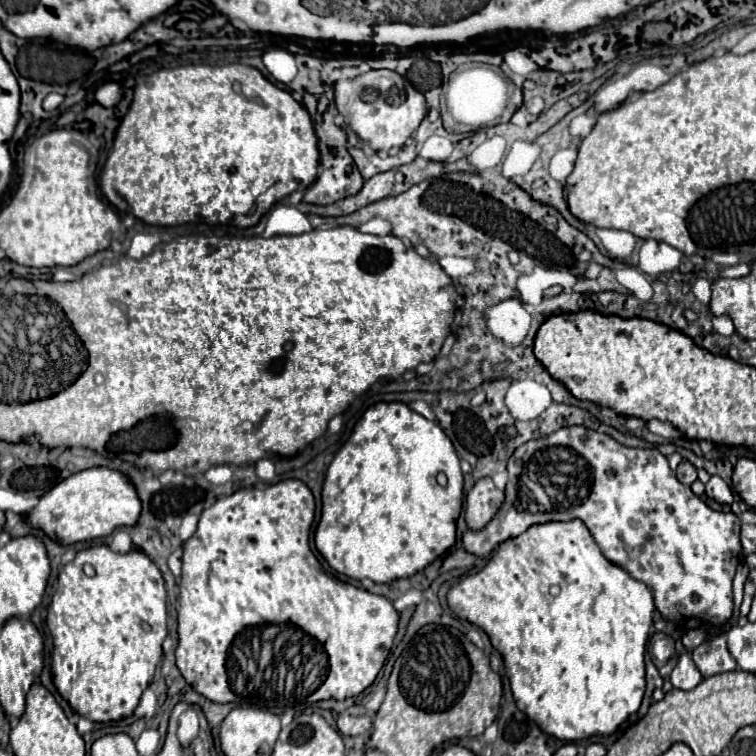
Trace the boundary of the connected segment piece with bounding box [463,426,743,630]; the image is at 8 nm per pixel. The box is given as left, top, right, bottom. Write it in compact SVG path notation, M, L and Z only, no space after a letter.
M573 426L573 428L561 428L557 430L553 436L549 436L547 440L529 440L529 444L523 444L521 448L517 448L517 452L513 452L513 456L509 458L509 464L507 464L507 470L509 470L509 482L507 482L507 488L505 488L505 502L503 506L499 508L497 516L481 530L481 532L473 532L473 530L467 530L463 534L463 548L481 558L481 556L487 556L489 552L493 552L493 548L497 544L501 544L503 540L507 538L513 538L513 536L519 536L521 532L525 532L529 526L533 524L543 524L543 522L551 522L551 520L573 520L573 518L579 518L583 520L583 524L589 528L593 540L599 544L603 556L607 560L611 560L613 564L621 566L623 570L627 570L635 580L647 584L647 588L653 592L653 600L655 600L655 608L661 612L661 616L667 620L667 622L675 622L679 624L681 628L689 630L689 628L721 628L733 614L733 590L731 590L731 584L733 584L733 576L735 576L735 570L737 570L737 564L739 564L739 558L741 558L741 540L739 540L739 532L741 532L741 520L729 512L729 514L723 514L723 512L717 512L717 510L711 510L703 500L699 500L689 486L683 486L677 478L675 478L675 472L669 468L669 462L667 458L659 452L659 450L643 450L643 448L627 448L619 442L615 442L611 436L607 434L599 434L595 430L589 430L585 426Z

